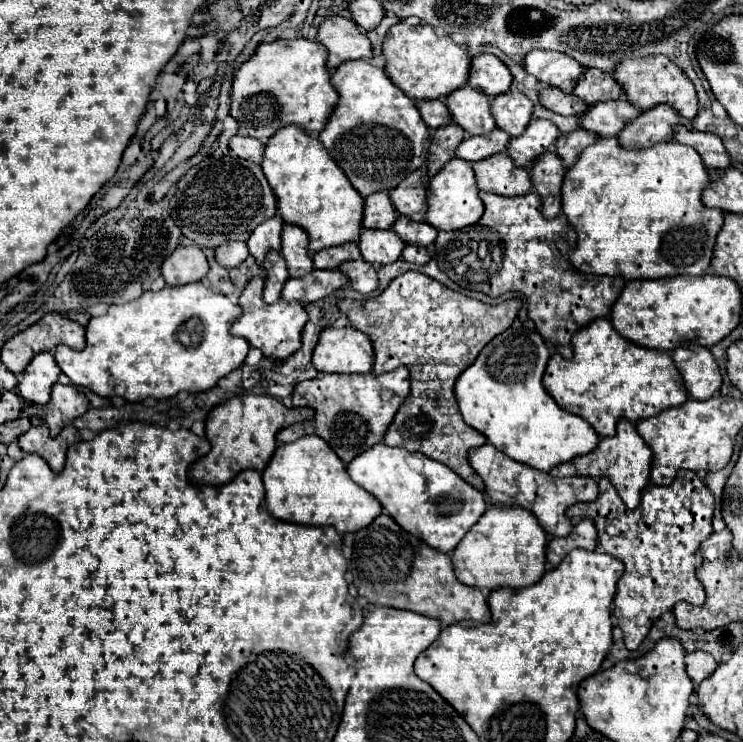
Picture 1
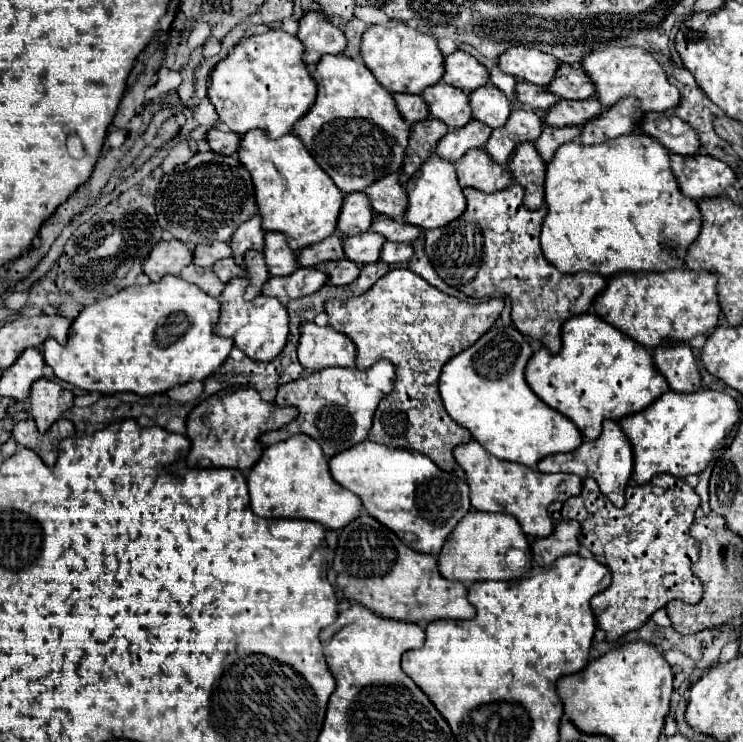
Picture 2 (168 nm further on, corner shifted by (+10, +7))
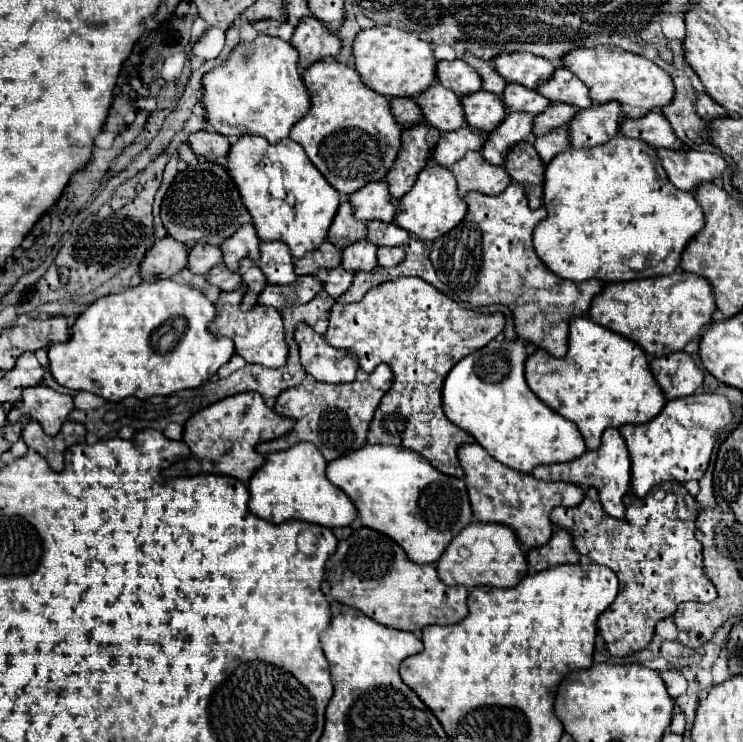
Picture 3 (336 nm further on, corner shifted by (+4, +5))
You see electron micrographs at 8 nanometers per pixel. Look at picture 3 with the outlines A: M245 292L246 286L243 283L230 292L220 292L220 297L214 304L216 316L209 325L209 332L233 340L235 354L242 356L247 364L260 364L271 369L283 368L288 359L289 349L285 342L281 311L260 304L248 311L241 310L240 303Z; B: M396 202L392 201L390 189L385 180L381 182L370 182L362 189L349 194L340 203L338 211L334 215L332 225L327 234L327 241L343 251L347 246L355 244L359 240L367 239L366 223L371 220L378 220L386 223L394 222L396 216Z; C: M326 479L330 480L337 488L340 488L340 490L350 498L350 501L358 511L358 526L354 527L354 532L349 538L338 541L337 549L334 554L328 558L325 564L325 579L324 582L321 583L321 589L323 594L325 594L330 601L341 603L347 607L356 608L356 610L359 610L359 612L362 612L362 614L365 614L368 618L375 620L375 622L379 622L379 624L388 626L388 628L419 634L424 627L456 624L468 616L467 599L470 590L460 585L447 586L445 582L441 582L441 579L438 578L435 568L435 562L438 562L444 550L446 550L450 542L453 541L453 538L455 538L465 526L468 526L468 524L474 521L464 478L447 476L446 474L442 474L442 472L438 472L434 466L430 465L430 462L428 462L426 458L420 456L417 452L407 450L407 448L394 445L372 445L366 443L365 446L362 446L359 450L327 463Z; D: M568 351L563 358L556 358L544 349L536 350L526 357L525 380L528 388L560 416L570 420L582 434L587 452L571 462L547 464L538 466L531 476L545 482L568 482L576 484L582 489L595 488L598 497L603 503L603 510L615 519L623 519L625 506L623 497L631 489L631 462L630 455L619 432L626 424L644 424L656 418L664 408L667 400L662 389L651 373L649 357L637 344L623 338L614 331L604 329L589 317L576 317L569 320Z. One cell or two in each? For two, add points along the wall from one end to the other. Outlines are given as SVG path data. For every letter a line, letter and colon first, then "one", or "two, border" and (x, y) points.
A: one
B: two, border (345, 198), (352, 207), (354, 215), (365, 223)
C: two, border (358, 526), (368, 526), (392, 538), (410, 560), (434, 565)
D: two, border (618, 429), (616, 427), (608, 427), (601, 434), (600, 444), (597, 448), (587, 450)

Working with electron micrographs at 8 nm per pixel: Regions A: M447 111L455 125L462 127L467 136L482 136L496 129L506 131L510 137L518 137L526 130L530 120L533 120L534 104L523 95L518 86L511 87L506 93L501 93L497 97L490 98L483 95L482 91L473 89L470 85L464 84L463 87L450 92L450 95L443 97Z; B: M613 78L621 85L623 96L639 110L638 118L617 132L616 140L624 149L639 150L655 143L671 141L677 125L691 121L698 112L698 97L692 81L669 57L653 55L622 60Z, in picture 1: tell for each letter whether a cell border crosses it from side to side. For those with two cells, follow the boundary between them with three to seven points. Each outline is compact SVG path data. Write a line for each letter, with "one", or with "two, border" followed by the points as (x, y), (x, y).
A: two, border (491, 98), (490, 111), (496, 125)
B: two, border (639, 112), (655, 104), (664, 103), (671, 106), (684, 122)

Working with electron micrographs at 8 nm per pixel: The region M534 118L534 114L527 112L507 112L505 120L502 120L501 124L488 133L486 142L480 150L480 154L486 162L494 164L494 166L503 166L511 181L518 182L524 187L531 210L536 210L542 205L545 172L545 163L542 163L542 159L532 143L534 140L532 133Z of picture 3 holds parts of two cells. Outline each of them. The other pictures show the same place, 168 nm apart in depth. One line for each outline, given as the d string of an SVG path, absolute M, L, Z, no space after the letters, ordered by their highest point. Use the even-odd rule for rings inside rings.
M507 112L505 120L486 137L480 150L484 160L494 166L503 166L507 152L518 142L533 142L534 118L534 114L527 112Z
M518 142L507 152L503 168L508 172L511 181L524 187L530 209L539 208L542 205L545 163L542 163L533 143Z

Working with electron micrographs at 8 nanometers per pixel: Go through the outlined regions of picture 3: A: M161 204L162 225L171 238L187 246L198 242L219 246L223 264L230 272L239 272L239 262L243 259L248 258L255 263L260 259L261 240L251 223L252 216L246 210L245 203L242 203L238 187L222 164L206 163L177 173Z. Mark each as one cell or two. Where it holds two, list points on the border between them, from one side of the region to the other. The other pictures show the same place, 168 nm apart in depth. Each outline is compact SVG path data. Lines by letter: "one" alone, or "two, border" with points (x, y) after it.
A: two, border (250, 223), (242, 225), (219, 246)

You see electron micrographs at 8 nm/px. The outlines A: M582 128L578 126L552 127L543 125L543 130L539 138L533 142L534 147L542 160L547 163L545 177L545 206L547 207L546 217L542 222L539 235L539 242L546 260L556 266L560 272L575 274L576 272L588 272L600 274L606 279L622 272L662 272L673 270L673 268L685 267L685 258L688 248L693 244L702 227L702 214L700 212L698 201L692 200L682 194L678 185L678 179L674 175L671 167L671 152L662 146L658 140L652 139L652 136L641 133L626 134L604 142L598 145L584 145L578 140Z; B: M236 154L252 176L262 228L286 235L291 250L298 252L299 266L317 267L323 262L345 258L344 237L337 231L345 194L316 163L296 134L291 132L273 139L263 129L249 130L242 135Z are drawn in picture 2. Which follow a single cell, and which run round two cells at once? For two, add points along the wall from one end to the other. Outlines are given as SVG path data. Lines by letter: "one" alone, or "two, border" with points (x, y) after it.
A: two, border (577, 140), (564, 143), (555, 152), (551, 160), (546, 162)
B: two, border (337, 233), (331, 233), (320, 241), (307, 245), (298, 252)

